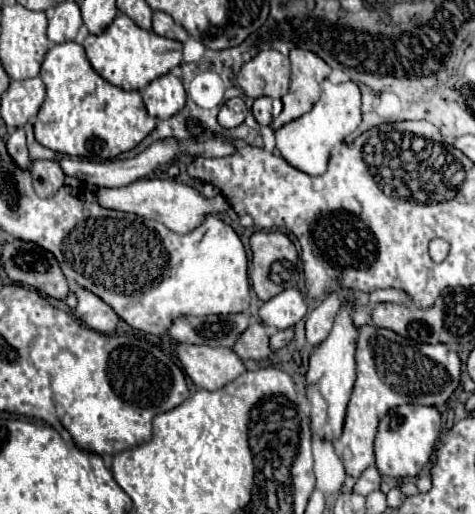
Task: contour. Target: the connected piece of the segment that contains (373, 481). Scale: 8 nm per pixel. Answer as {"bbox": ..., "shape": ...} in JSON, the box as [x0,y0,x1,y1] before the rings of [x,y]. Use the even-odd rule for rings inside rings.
{"bbox":[353,466,381,496],"shape":[[[371,466],[371,468],[367,468],[367,470],[357,478],[353,490],[355,490],[357,494],[367,496],[369,492],[377,490],[379,486],[381,486],[381,474],[379,474],[379,470],[377,470],[375,466]]]}

